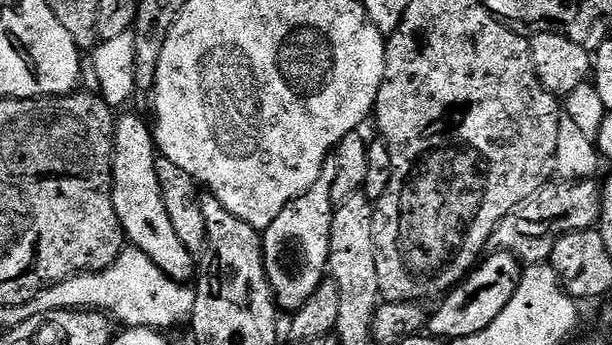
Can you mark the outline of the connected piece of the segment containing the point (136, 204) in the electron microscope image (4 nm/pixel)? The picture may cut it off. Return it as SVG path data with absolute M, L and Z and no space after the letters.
M136 113L117 116L116 134L114 135L114 155L112 156L112 198L114 211L118 211L118 219L124 228L127 244L133 249L142 251L160 268L166 276L178 282L188 283L198 272L197 258L178 239L174 226L170 224L170 215L166 215L166 203L162 203L162 187L158 187L158 171L156 159L158 150L154 140L154 129Z

